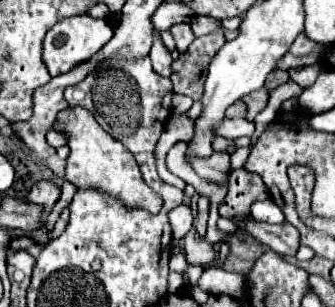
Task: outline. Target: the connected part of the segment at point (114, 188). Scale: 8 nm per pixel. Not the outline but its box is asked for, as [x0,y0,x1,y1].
[52,107,162,213]

